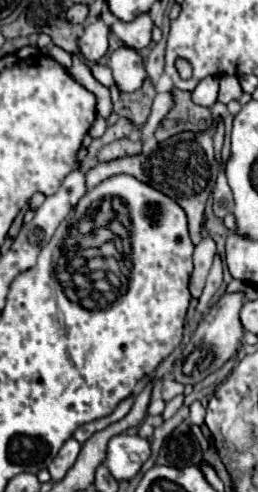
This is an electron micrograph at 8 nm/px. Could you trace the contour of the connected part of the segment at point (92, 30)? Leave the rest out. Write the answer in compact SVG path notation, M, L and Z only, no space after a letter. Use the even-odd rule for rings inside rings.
M98 19L96 23L88 25L82 33L82 37L78 39L78 47L80 53L90 61L96 63L98 59L102 59L108 51L108 27L104 25L102 19Z

